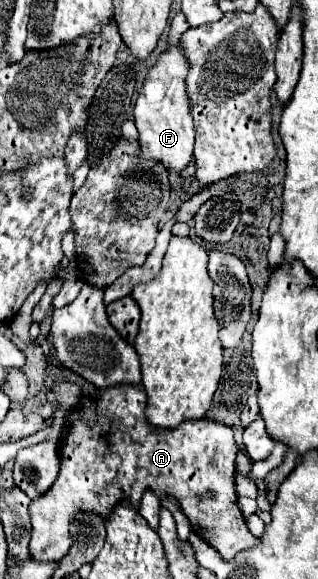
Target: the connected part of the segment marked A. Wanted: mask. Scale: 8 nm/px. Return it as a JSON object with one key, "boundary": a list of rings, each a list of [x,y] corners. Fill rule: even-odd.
{"boundary":[[[112,386],[110,390],[102,390],[96,398],[96,406],[92,410],[80,408],[82,422],[74,422],[70,426],[70,434],[64,438],[60,448],[62,466],[54,486],[30,502],[30,518],[32,518],[32,538],[30,538],[30,558],[36,562],[52,562],[58,556],[66,554],[70,548],[70,522],[74,520],[78,510],[94,510],[102,518],[110,512],[110,506],[120,500],[130,500],[134,508],[140,506],[140,498],[146,488],[152,488],[156,496],[170,494],[180,500],[184,514],[192,524],[192,532],[202,540],[212,544],[224,560],[232,560],[238,552],[250,550],[260,538],[252,536],[244,514],[238,508],[238,496],[234,490],[236,478],[236,454],[238,444],[234,440],[234,432],[228,424],[216,422],[212,418],[186,420],[174,430],[154,428],[146,418],[146,392],[142,386]]]}

